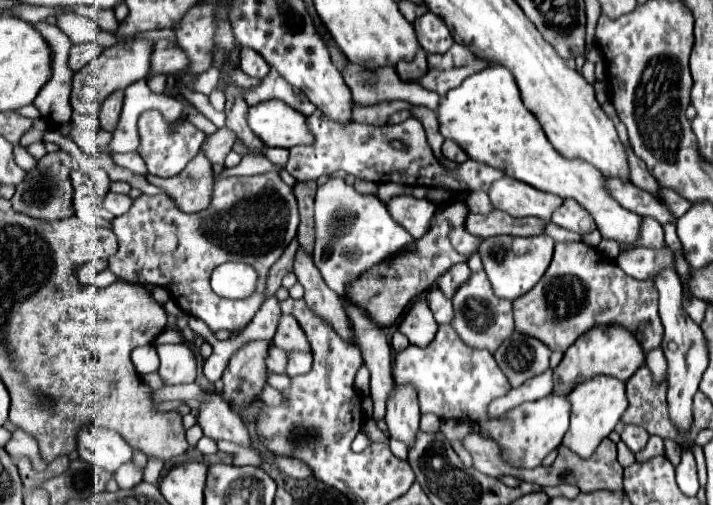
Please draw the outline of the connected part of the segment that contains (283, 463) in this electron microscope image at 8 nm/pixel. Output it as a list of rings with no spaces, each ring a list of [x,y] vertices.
[[[280,457],[280,459],[278,459],[278,467],[280,467],[286,475],[292,475],[292,477],[296,477],[296,479],[306,479],[306,477],[312,475],[312,469],[310,469],[304,461],[300,461],[300,459],[296,459],[296,457]]]

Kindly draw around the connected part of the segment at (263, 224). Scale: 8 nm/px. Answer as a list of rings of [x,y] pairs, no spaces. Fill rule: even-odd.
[[[260,173],[252,177],[226,177],[218,179],[214,183],[214,195],[212,205],[204,209],[204,213],[184,213],[176,209],[172,199],[168,199],[164,193],[158,193],[154,197],[140,195],[128,213],[112,219],[112,231],[118,237],[118,253],[108,259],[108,269],[124,279],[124,281],[136,281],[142,285],[160,285],[166,287],[178,307],[192,315],[202,319],[212,331],[218,329],[244,329],[250,319],[256,315],[260,305],[264,303],[264,287],[266,287],[266,275],[274,261],[282,255],[282,251],[288,247],[288,243],[296,237],[298,229],[298,207],[292,193],[292,187],[288,187],[278,173]],[[226,261],[240,261],[256,269],[258,281],[256,291],[246,299],[224,299],[218,297],[210,287],[210,273],[214,267],[226,263]]]

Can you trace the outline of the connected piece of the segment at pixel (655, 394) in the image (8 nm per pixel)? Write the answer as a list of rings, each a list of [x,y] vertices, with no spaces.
[[[642,365],[632,379],[626,383],[628,393],[628,409],[620,419],[620,425],[634,423],[644,427],[650,435],[658,435],[662,439],[670,437],[676,443],[684,443],[676,433],[676,427],[668,421],[666,413],[666,381],[656,385],[652,383],[652,375],[646,365]]]

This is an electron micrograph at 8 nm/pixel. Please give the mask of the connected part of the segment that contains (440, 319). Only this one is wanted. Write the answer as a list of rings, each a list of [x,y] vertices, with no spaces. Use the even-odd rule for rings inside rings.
[[[434,285],[434,287],[430,287],[430,289],[426,291],[426,301],[428,301],[428,305],[430,305],[432,313],[434,313],[436,323],[442,325],[442,323],[450,323],[450,321],[452,321],[452,303],[450,303],[450,299],[440,291],[438,285]]]

